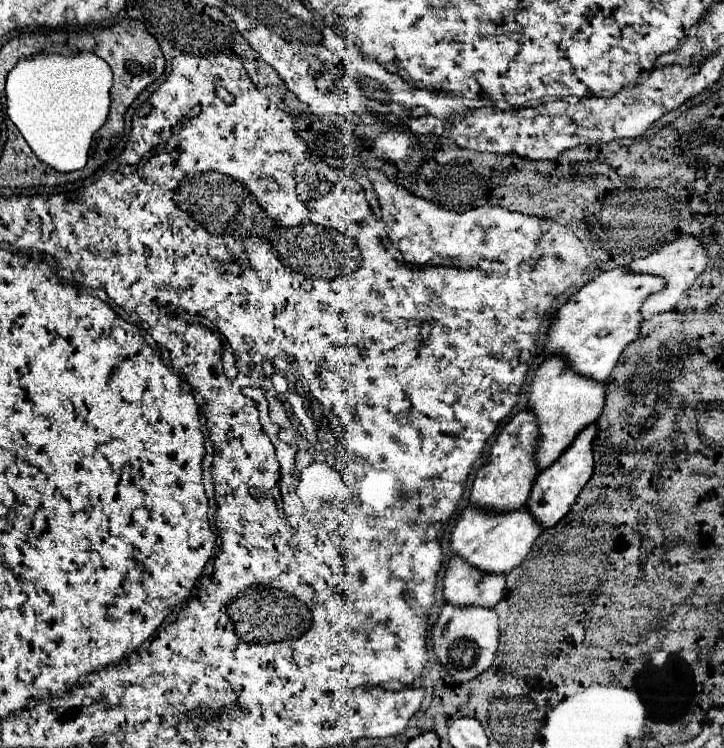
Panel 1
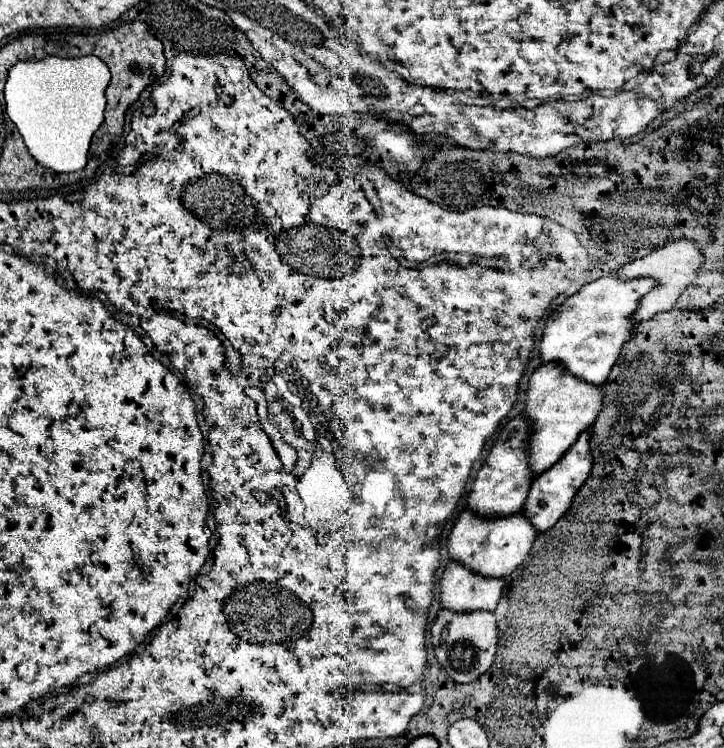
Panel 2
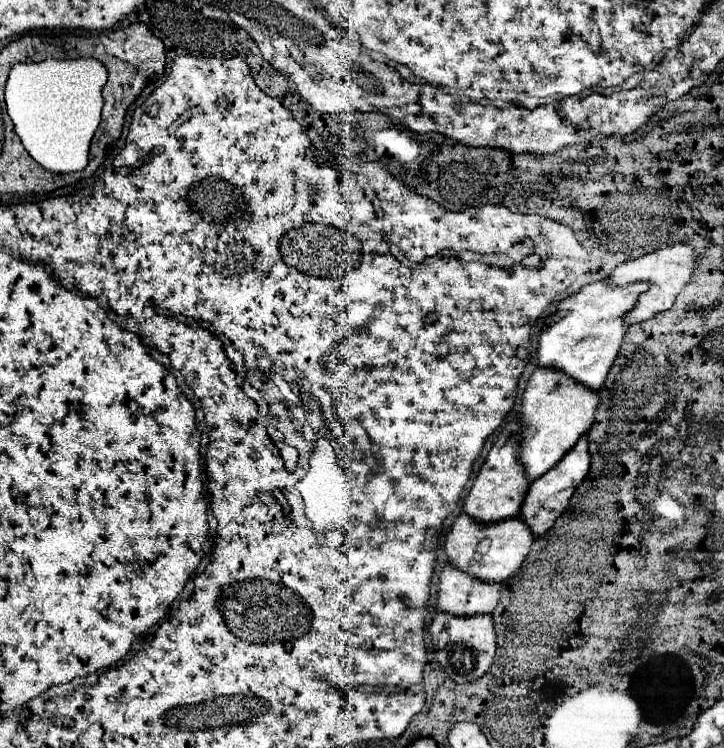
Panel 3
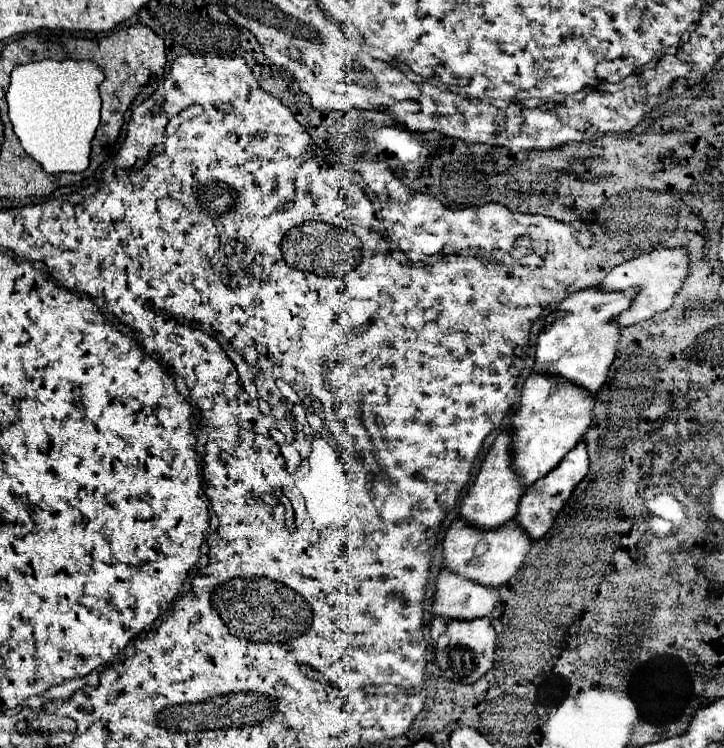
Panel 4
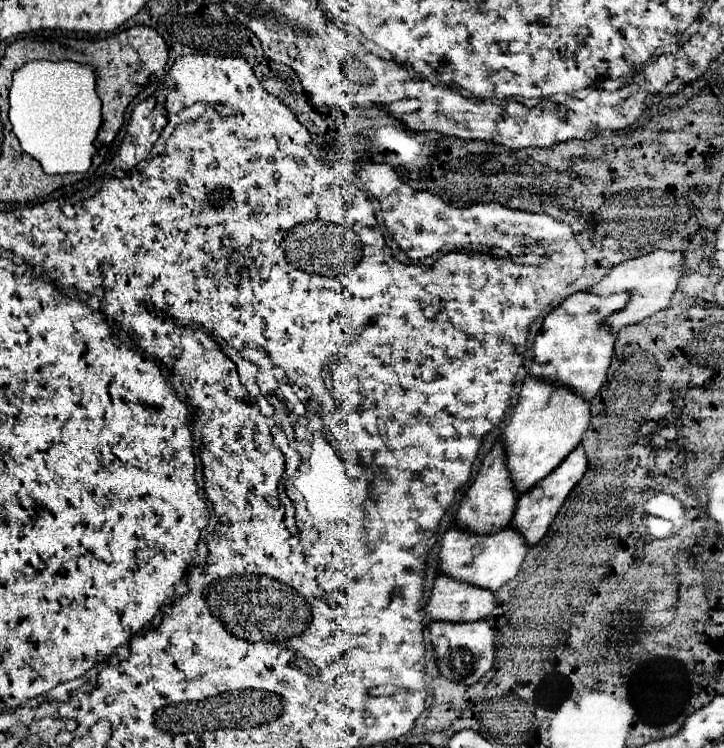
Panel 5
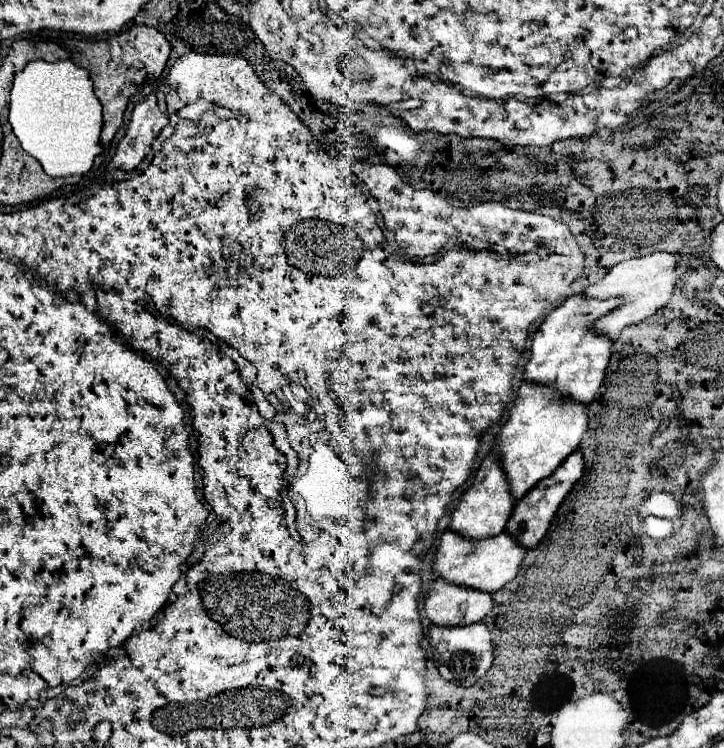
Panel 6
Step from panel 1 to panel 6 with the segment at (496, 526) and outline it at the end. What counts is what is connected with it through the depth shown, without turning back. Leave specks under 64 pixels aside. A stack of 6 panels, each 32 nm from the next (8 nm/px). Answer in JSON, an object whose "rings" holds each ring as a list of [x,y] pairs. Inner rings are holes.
{"rings":[[[446,530],[434,554],[432,574],[434,578],[448,580],[450,584],[460,584],[466,588],[476,588],[480,592],[494,594],[516,576],[524,556],[526,550],[516,540],[506,536],[506,532],[488,540],[464,540],[458,534],[454,536],[450,530]]]}

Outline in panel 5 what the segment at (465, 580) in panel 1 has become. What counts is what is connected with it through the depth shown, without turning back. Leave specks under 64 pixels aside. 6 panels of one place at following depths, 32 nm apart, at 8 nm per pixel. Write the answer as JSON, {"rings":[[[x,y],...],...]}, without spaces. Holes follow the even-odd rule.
{"rings":[[[438,576],[424,610],[432,620],[462,624],[484,620],[492,612],[494,604],[494,592],[452,580],[448,576]]]}

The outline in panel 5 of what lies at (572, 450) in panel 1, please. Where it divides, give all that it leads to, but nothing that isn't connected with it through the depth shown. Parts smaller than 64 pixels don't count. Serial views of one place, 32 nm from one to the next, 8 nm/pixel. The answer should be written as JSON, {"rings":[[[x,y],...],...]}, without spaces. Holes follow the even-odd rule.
{"rings":[[[578,446],[572,454],[568,454],[564,458],[564,462],[560,464],[560,468],[556,468],[552,474],[548,474],[548,478],[540,480],[538,484],[534,484],[534,488],[530,488],[528,492],[524,492],[524,496],[518,498],[518,504],[516,504],[516,512],[512,516],[512,522],[510,526],[514,530],[518,530],[518,522],[520,522],[520,534],[524,536],[526,544],[528,546],[534,546],[538,544],[544,534],[548,532],[548,526],[552,524],[554,516],[558,514],[560,506],[564,504],[564,500],[568,498],[570,490],[578,484],[578,480],[584,476],[586,472],[586,454],[584,454],[584,448]]]}

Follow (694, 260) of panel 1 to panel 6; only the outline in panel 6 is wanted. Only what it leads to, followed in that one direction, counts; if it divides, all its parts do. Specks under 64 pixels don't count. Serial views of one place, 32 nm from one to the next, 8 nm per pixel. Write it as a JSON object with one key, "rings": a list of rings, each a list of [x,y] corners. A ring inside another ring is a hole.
{"rings":[[[656,252],[656,254],[642,256],[642,258],[632,258],[632,260],[620,262],[614,268],[610,268],[610,272],[600,282],[588,286],[582,294],[584,296],[598,298],[598,300],[606,300],[606,298],[620,296],[622,298],[622,304],[614,312],[608,312],[606,316],[602,316],[602,320],[596,320],[592,332],[596,332],[598,336],[604,334],[610,340],[618,340],[620,332],[626,326],[638,324],[644,318],[652,316],[656,310],[664,308],[668,304],[668,300],[672,296],[672,288],[676,284],[674,266],[676,266],[676,256],[672,256],[668,252]]]}

